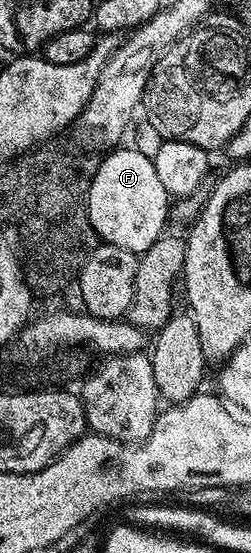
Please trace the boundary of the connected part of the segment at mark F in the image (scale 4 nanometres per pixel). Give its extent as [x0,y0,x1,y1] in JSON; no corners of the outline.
[86,146,172,254]

